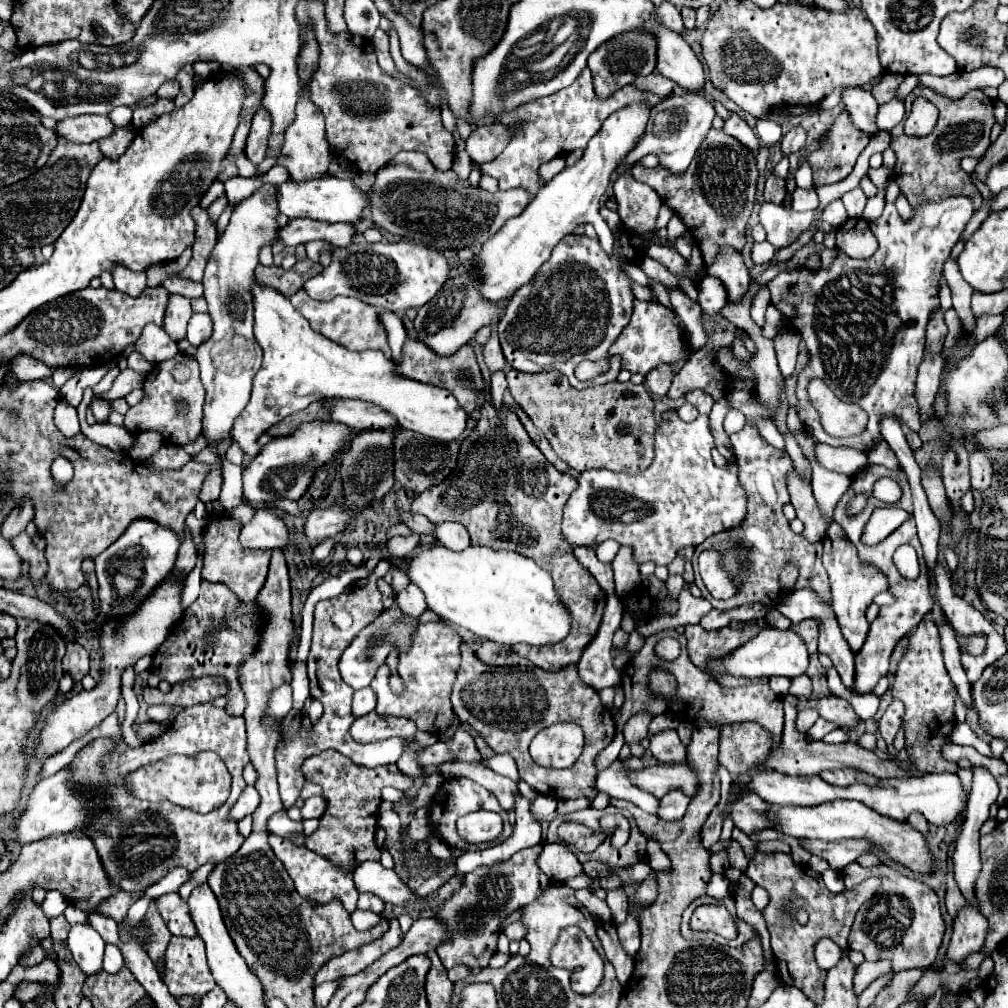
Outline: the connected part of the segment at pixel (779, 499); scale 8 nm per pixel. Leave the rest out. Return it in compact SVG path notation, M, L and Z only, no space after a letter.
M746 426L740 432L730 436L736 464L738 464L738 480L744 484L747 494L747 512L744 522L740 526L734 526L730 530L718 532L712 538L708 538L704 544L696 546L696 558L704 550L716 550L720 554L722 564L730 570L732 580L738 584L738 594L728 600L716 600L708 594L702 578L696 572L696 558L694 558L694 574L696 574L696 586L702 590L702 596L710 600L718 610L732 610L748 602L762 602L768 608L774 608L778 604L780 596L780 570L788 566L790 562L798 564L798 580L796 588L810 588L814 590L824 602L830 602L830 586L828 586L828 574L822 563L823 544L817 542L810 544L802 536L794 534L790 530L788 520L782 514L782 506L790 502L786 476L794 468L790 456L784 450L776 450L770 444L766 444L756 428Z

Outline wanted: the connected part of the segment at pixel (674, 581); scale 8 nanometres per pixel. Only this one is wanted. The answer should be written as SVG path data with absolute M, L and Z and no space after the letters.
M670 576L670 578L666 580L666 588L668 588L670 600L676 602L678 596L680 596L680 592L682 592L682 588L684 588L684 578L682 578L682 576Z

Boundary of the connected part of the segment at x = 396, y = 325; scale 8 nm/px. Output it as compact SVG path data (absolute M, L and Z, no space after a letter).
M380 310L380 322L384 324L384 328L388 332L388 342L390 342L390 348L392 348L392 360L400 362L402 348L408 340L406 326L394 312L388 312L388 310Z

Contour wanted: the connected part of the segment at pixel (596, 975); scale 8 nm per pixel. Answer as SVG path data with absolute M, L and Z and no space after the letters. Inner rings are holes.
M576 926L562 930L550 960L554 966L570 972L572 990L578 994L590 994L598 988L604 972L604 962L592 940Z

